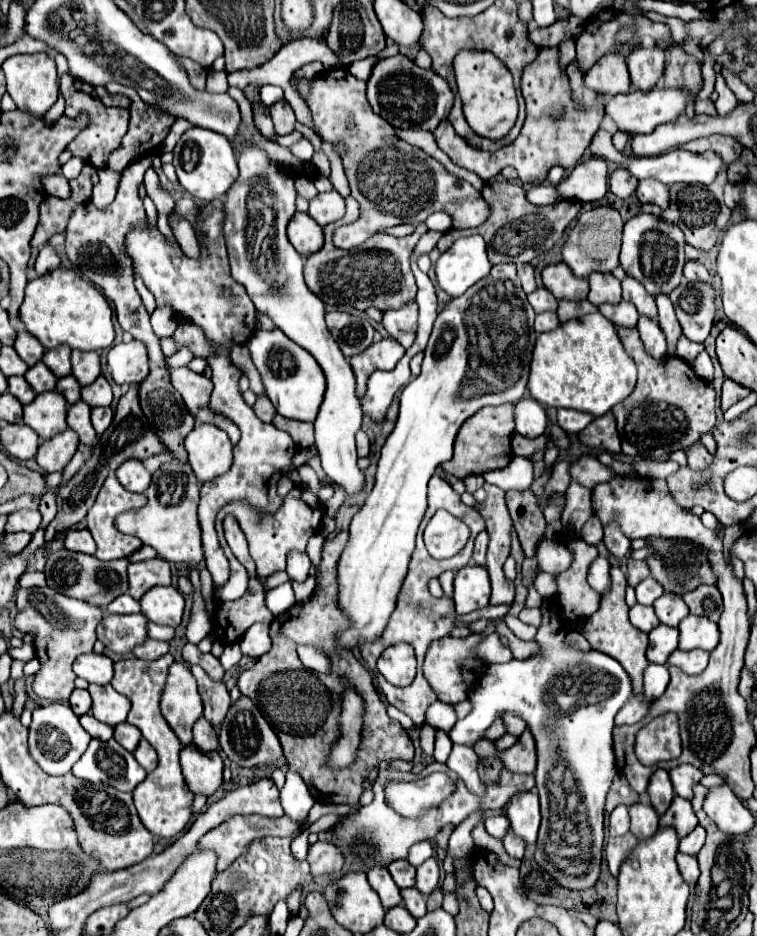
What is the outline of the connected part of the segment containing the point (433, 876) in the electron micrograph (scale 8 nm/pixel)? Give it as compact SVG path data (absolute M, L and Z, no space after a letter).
M431 857L427 861L423 861L419 867L417 867L417 889L423 893L423 895L429 895L435 891L435 887L439 885L439 865L437 865L437 859Z

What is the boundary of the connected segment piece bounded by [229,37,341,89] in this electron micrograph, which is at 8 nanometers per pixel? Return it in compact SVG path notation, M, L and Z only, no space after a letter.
M303 37L303 39L295 39L287 45L281 47L281 51L271 59L267 61L265 65L261 67L255 67L255 69L245 69L245 71L235 71L229 75L229 85L231 87L237 87L237 89L245 89L247 85L257 85L257 87L263 87L263 85L277 85L277 87L293 87L291 85L291 77L293 77L293 71L297 71L299 67L307 65L307 63L313 63L313 61L321 61L325 65L325 69L331 69L331 67L339 67L341 61L337 59L337 55L327 47L327 41L323 37Z

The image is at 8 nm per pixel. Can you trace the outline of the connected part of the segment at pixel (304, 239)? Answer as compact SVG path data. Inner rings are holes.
M295 213L287 225L287 237L301 255L311 255L323 247L323 231L309 213Z

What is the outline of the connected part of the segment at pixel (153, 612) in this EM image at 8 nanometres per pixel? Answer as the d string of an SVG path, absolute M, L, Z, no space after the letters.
M153 587L141 597L141 613L159 625L177 627L183 617L185 599L175 587Z

